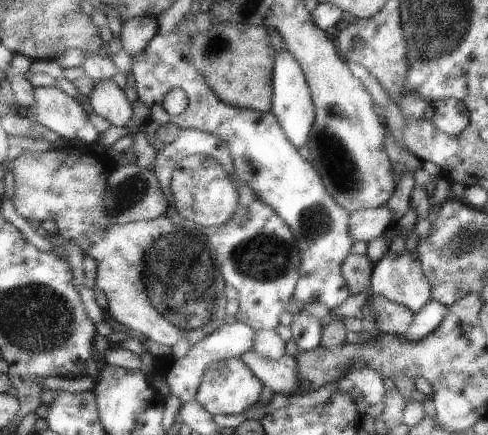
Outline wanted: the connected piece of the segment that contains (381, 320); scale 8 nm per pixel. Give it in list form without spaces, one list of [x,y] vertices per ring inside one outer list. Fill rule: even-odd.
[[[368,296],[366,307],[374,308],[374,312],[376,312],[374,324],[382,333],[405,334],[414,317],[412,310],[408,310],[406,306],[400,306],[382,296]]]

